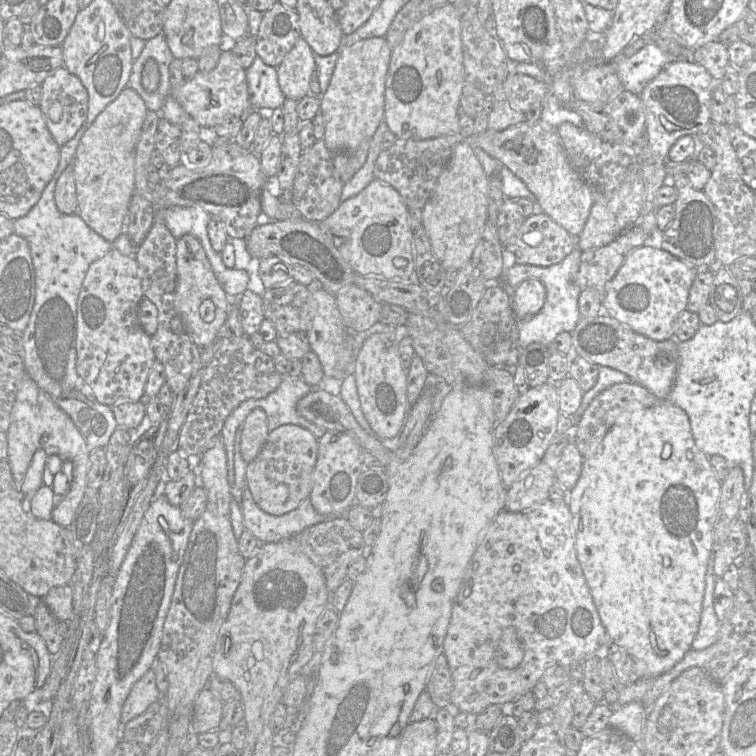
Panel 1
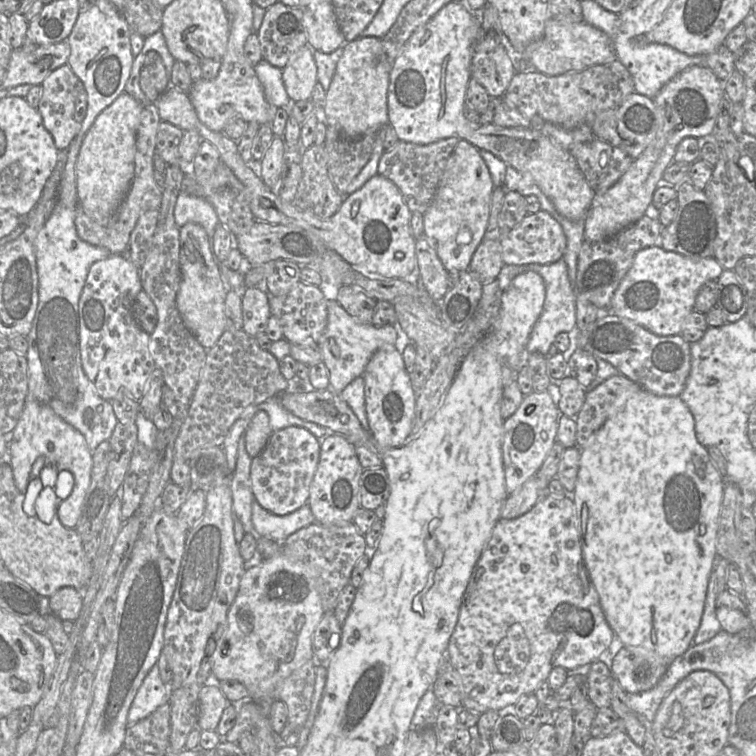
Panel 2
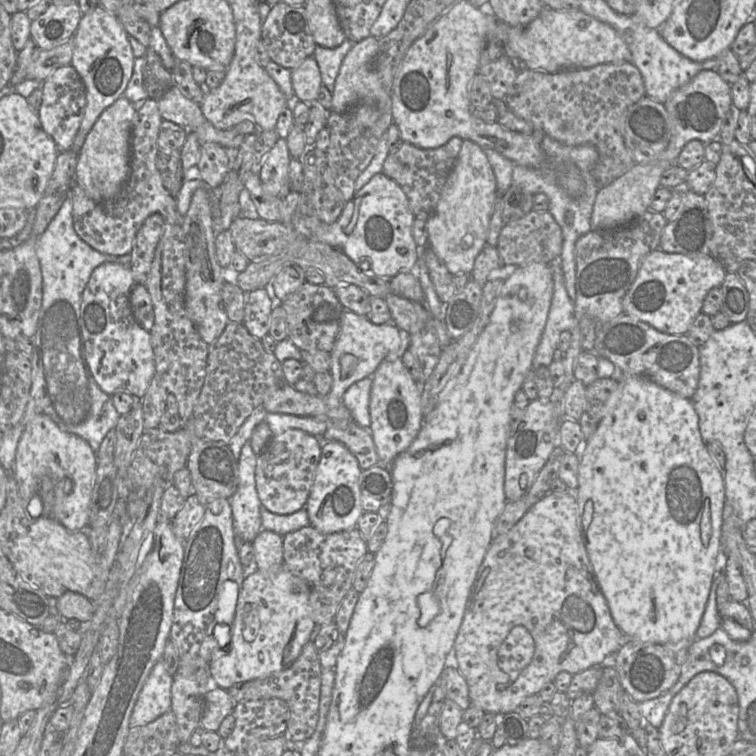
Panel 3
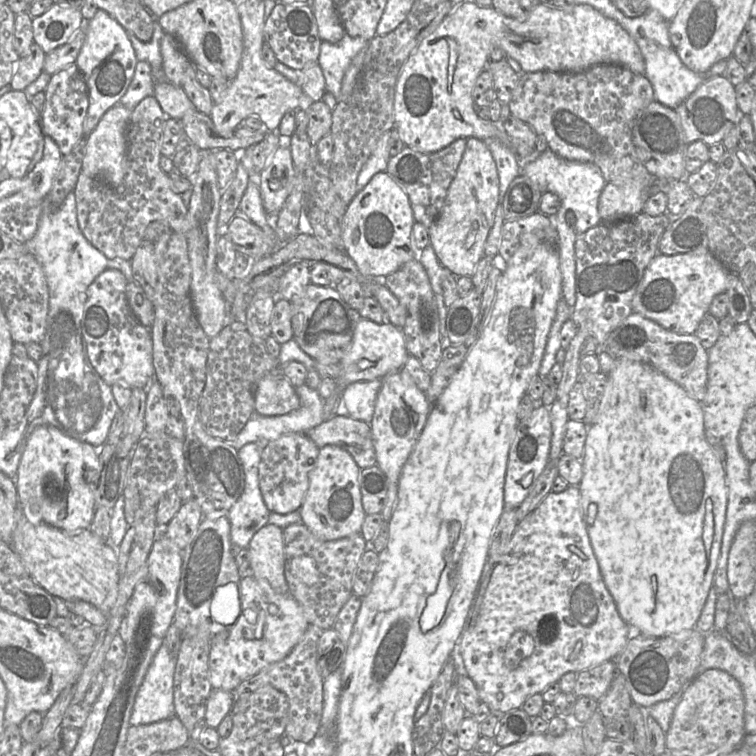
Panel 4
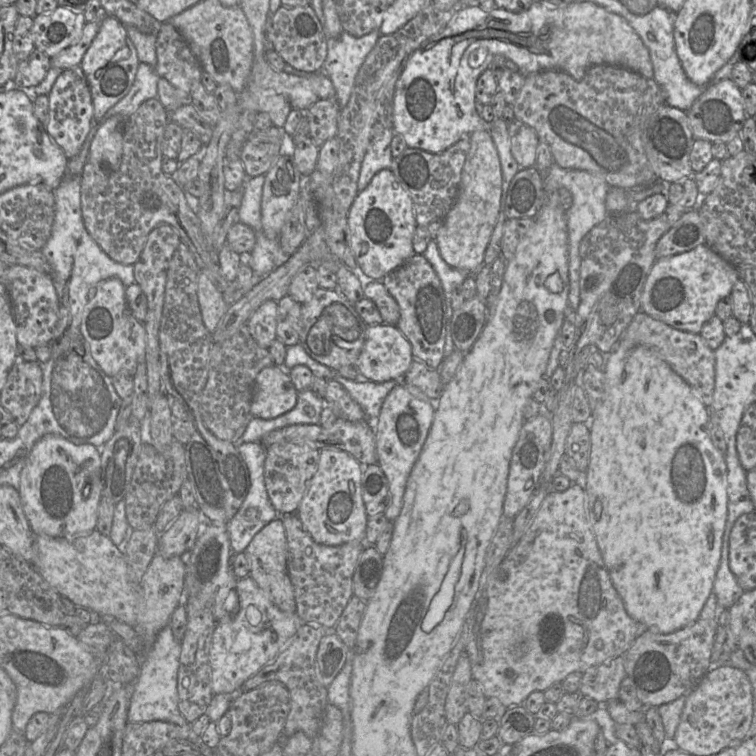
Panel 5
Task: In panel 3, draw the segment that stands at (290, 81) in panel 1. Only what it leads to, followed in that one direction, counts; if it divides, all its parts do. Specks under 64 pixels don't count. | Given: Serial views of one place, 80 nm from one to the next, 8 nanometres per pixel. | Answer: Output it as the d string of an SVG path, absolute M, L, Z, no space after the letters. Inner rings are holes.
M313 56L306 58L299 67L291 71L291 82L295 100L309 104L316 101L322 80Z

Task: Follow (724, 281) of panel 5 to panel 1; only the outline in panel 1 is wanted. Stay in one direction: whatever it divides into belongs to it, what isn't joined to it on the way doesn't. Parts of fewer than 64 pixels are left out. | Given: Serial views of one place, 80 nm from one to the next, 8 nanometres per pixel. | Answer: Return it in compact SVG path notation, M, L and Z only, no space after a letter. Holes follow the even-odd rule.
M642 245L629 253L616 275L606 284L603 308L611 317L652 340L675 338L675 322L687 310L690 287L697 273L698 268L669 252Z

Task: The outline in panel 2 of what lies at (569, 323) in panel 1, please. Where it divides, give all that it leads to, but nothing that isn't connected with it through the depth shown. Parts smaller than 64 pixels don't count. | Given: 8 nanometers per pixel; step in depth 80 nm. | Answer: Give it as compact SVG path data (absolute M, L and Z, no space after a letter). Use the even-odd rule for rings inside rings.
M563 258L550 264L504 264L498 276L500 276L499 279L504 282L505 288L507 288L517 275L527 271L537 272L543 278L546 296L543 310L534 324L527 341L526 350L528 353L539 352L547 355L556 336L559 333L570 332L576 325L576 292L570 284L567 264Z

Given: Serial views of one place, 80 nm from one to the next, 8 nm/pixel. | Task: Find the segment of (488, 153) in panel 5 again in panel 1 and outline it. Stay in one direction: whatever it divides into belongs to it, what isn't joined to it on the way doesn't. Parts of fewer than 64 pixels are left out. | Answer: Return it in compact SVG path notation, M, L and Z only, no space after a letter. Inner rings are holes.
M460 140L436 187L422 208L422 226L445 269L467 264L485 228L489 203L489 177L468 140Z

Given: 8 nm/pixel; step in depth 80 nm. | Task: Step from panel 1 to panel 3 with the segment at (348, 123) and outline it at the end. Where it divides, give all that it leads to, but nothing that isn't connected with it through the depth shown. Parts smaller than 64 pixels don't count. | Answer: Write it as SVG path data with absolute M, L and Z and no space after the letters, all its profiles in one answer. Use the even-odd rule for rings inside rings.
M369 36L354 43L344 57L332 92L331 111L345 114L356 104L376 106L381 114L392 111L391 94L385 91L376 72L374 57L378 50L378 38Z

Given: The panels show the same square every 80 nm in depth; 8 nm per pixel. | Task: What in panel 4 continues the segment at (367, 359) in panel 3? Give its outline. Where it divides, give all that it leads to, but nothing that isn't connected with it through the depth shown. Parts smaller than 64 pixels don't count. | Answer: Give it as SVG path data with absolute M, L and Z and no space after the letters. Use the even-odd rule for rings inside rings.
M360 318L356 324L349 349L340 360L341 374L335 379L336 389L330 397L323 401L324 420L331 419L337 414L345 414L343 411L343 389L348 384L356 381L381 379L391 372L396 372L404 367L409 355L402 328L398 328L390 322L377 324Z

